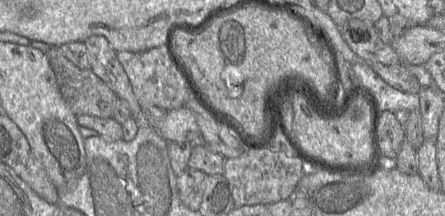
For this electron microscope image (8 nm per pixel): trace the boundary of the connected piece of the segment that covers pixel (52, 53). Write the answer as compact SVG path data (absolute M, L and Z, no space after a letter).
M51 46L45 52L55 74L62 98L75 116L89 115L98 118L112 118L114 105L118 97L91 69L80 69L69 61L59 47Z

